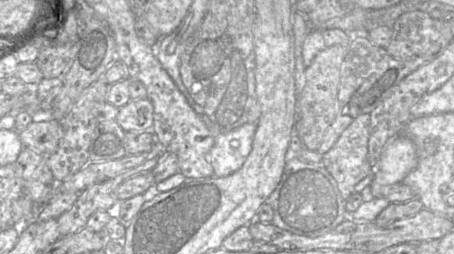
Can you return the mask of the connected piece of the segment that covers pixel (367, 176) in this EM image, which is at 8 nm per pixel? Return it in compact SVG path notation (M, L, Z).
M361 114L342 132L334 146L322 155L322 165L337 183L344 199L354 193L368 191L374 172L368 162L368 141L370 136L370 114Z

